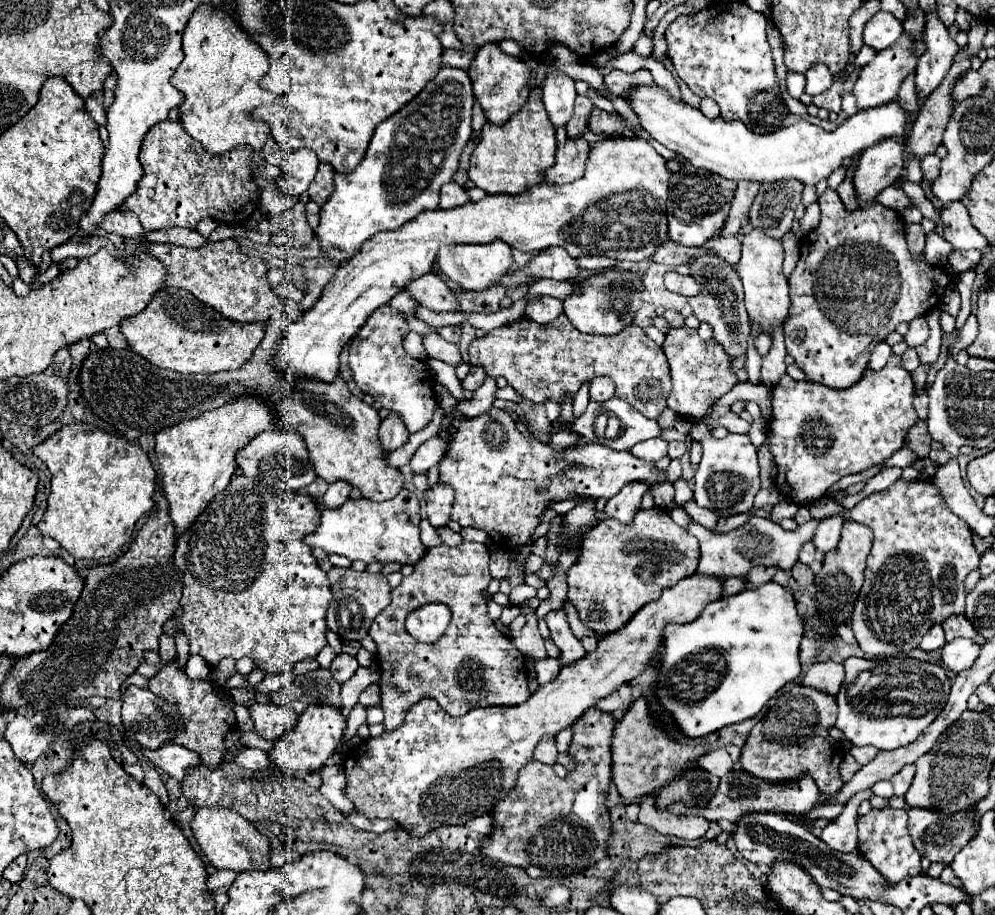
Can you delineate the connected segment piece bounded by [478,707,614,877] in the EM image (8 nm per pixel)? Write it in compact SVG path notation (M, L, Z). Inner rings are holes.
M596 707L588 709L588 713L584 713L584 717L580 717L572 725L574 741L568 749L568 755L574 761L574 769L568 771L564 779L560 779L550 765L538 761L530 761L528 765L524 765L524 769L520 769L518 773L518 781L512 793L502 803L492 807L490 815L494 819L494 827L478 851L504 865L524 867L524 871L530 877L566 877L572 873L580 873L598 863L600 859L604 859L608 855L608 841L612 837L612 821L606 807L612 783L610 779L612 729L614 729L614 717ZM574 801L586 801L586 803L582 803L578 809L572 811Z

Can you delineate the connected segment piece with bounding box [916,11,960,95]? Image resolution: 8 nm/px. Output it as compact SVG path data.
M936 11L926 13L924 45L926 51L920 55L916 65L916 89L920 89L922 95L930 95L942 83L960 49L948 35L946 25L940 21Z

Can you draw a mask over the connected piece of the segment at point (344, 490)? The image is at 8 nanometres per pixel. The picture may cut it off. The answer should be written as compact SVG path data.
M334 481L324 493L322 503L326 507L340 507L350 497L350 491L352 491L352 485L348 485L346 481Z

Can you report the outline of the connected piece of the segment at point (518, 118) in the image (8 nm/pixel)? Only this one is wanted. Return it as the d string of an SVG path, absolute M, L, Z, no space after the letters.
M532 87L530 97L520 113L508 119L504 125L484 125L480 143L470 157L468 177L476 183L476 187L486 193L522 193L530 185L538 185L544 181L546 167L554 165L556 153L556 137L554 127L546 117L546 109L542 103L542 87Z

